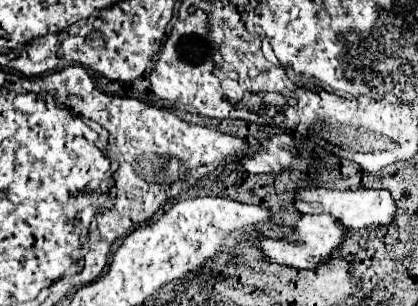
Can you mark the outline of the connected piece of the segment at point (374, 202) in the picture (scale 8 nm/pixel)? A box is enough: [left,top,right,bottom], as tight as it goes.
[294,187,396,229]

